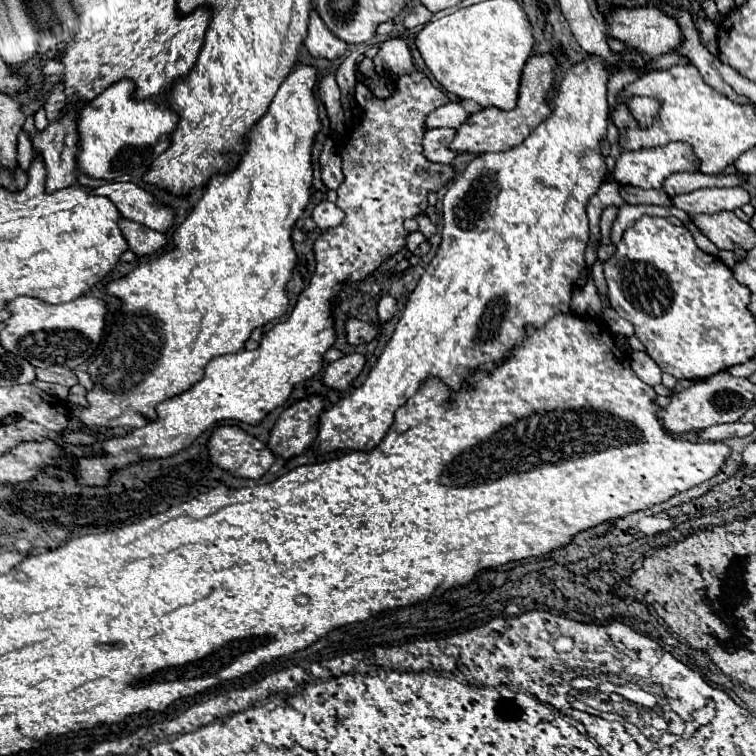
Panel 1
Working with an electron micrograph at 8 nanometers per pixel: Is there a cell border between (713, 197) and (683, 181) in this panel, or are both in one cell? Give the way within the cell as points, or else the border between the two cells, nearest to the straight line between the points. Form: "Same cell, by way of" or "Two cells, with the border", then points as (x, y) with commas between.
Two cells, with the border (670, 197), (681, 194), (689, 194), (689, 192), (694, 192), (695, 190), (700, 190), (701, 188), (735, 187), (738, 185), (741, 186)

